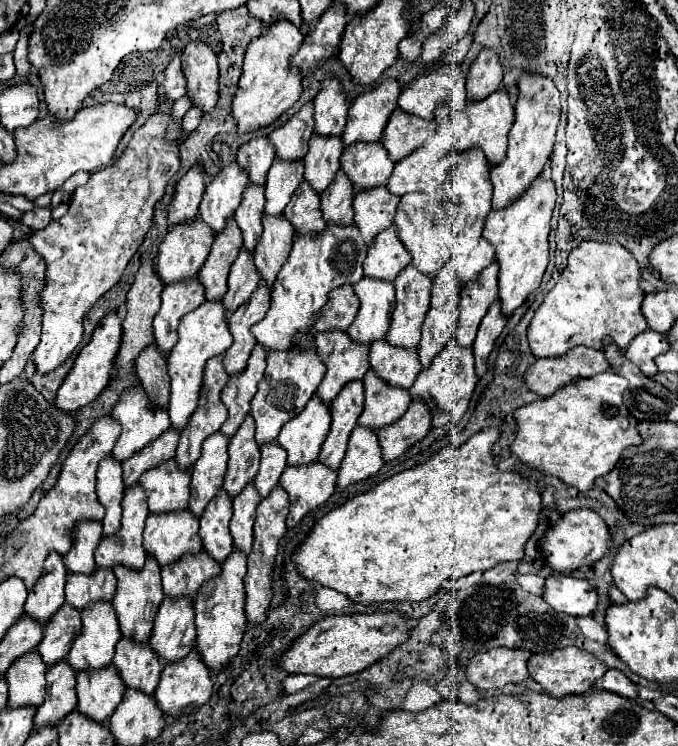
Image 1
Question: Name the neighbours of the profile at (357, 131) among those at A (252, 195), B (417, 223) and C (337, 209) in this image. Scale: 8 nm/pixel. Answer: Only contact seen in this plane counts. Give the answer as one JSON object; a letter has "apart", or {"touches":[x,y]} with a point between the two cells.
{"A":"apart","B":"apart","C":"apart"}

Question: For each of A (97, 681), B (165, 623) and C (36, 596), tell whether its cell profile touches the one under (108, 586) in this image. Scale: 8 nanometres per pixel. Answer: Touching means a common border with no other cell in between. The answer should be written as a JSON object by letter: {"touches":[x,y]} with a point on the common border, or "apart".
{"A":"apart","B":"apart","C":{"touches":[64,586]}}

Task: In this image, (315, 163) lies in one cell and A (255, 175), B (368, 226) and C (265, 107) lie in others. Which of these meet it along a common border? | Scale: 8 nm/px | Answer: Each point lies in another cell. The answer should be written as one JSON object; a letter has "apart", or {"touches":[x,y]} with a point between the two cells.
{"A":"apart","B":"apart","C":"apart"}

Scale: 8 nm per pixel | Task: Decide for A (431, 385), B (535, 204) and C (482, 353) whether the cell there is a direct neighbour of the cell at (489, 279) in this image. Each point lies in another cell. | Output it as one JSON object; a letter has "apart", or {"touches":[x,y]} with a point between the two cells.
{"A":{"touches":[459,343]},"B":{"touches":[497,277]},"C":{"touches":[481,320]}}

